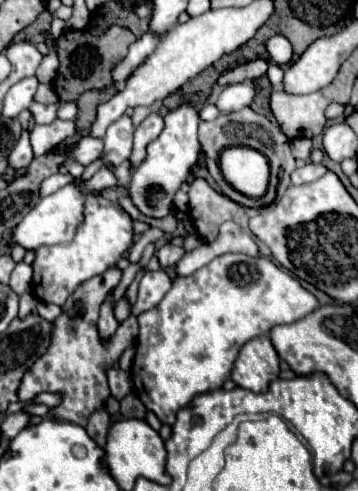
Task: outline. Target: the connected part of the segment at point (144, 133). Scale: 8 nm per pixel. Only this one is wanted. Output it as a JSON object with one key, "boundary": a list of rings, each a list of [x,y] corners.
{"boundary":[[[154,108],[154,110],[144,118],[144,122],[134,130],[134,150],[132,150],[132,156],[130,156],[132,168],[136,168],[136,166],[144,160],[144,156],[146,156],[146,146],[160,136],[162,128],[164,128],[164,118],[162,118],[160,112]]]}

